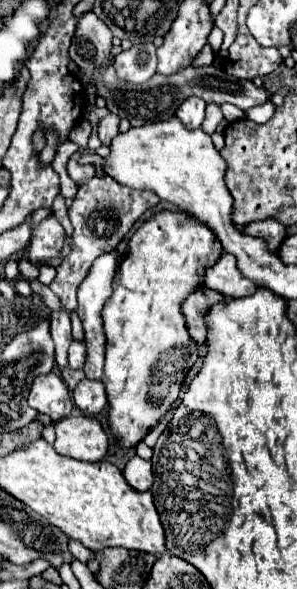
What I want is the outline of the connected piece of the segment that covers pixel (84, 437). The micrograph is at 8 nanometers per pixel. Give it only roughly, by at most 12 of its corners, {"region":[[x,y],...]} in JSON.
{"region":[[67,416],[55,422],[53,448],[99,462],[109,436],[99,420]]}

